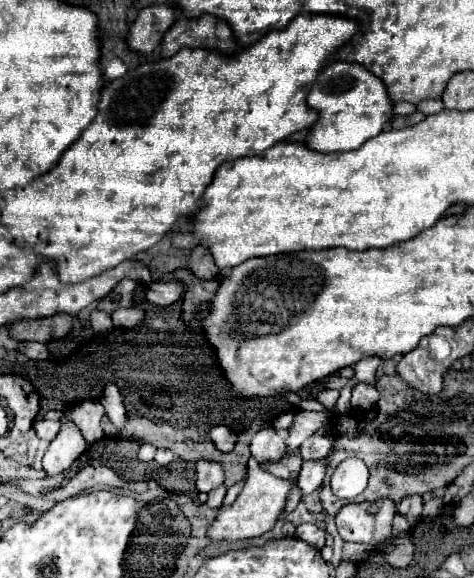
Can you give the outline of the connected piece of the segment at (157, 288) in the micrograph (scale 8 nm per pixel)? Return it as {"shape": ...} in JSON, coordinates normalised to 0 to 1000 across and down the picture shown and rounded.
{"shape":[[[369,483],[352,488],[321,488],[308,519],[329,529],[348,531],[378,519],[386,505],[386,491]]]}

